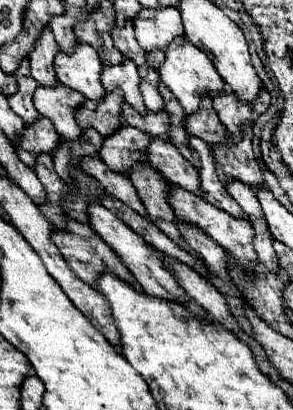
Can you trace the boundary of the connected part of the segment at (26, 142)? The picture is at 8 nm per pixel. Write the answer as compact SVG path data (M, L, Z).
M40 117L38 123L34 123L34 127L26 127L20 143L16 145L16 151L20 161L30 169L34 169L36 157L40 153L48 153L48 155L54 153L58 145L60 145L60 137L54 131L54 125L50 123L50 119Z

